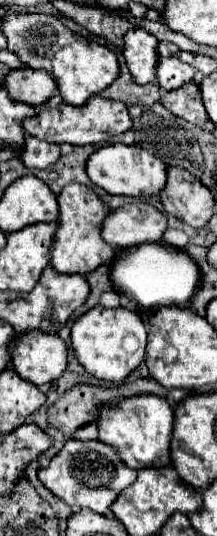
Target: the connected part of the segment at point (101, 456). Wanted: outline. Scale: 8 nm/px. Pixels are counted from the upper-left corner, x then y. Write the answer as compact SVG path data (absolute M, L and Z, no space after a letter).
M69 439L65 447L51 459L47 467L39 469L39 481L61 501L77 509L91 509L99 515L109 513L109 507L119 497L119 493L131 485L137 477L135 469L129 469L121 459L117 449L111 449L99 441L79 441Z

